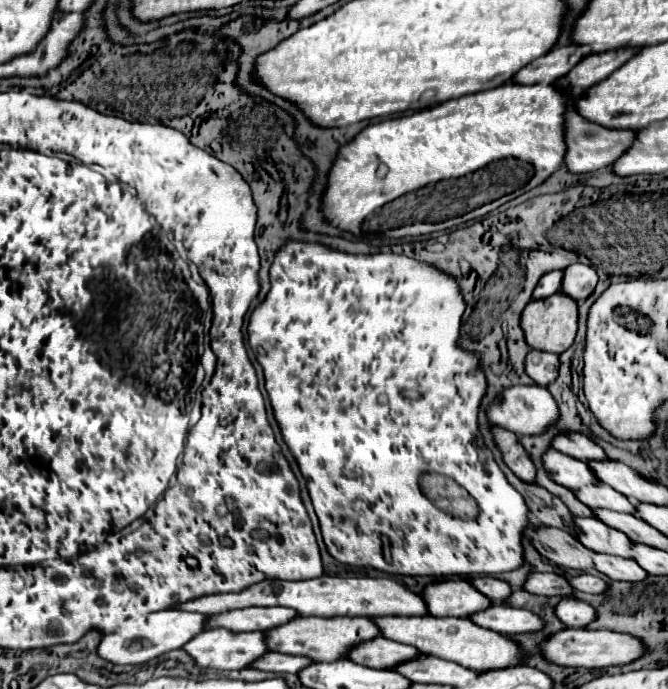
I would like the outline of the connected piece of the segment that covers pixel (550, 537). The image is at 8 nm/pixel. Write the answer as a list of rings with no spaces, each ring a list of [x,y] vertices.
[[[542,527],[538,529],[538,535],[532,539],[532,543],[542,557],[550,559],[560,567],[570,567],[580,571],[592,569],[592,559],[596,553],[590,551],[588,547],[582,547],[582,543],[568,531]]]

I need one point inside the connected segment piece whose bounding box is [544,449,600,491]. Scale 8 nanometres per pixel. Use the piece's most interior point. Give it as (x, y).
(572, 473)

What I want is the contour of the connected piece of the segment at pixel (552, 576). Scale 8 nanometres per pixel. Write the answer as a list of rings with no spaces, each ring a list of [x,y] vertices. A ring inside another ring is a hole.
[[[530,573],[524,589],[546,597],[572,597],[574,593],[568,579],[558,573]]]

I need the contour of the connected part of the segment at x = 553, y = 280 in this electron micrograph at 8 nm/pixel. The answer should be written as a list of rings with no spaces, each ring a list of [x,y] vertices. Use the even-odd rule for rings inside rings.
[[[550,271],[550,273],[546,273],[538,281],[538,285],[534,289],[534,299],[546,299],[546,297],[558,293],[560,287],[562,287],[562,275],[564,275],[564,271]]]

